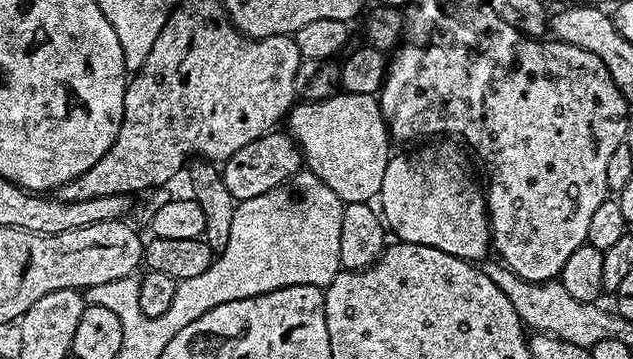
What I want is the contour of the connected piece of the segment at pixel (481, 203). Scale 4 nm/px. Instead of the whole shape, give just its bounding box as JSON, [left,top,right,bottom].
[378,146,492,264]

